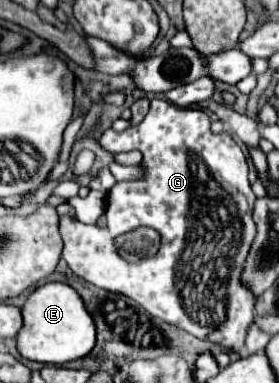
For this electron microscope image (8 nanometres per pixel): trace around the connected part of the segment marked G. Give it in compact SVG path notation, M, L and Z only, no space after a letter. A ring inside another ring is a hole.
M164 99L150 101L150 111L140 125L134 125L122 133L106 129L100 135L100 145L113 154L140 151L144 155L142 165L146 167L146 175L140 181L116 183L110 189L104 229L84 225L70 217L60 217L64 261L78 277L106 291L134 299L152 317L172 323L198 339L218 343L228 351L238 353L244 347L246 329L254 319L254 293L242 283L242 267L256 235L252 221L256 195L248 183L248 163L242 149L226 131L218 135L210 131L210 115L206 111L194 107L174 107ZM138 227L154 227L162 235L162 247L150 259L126 263L116 251L114 237Z

